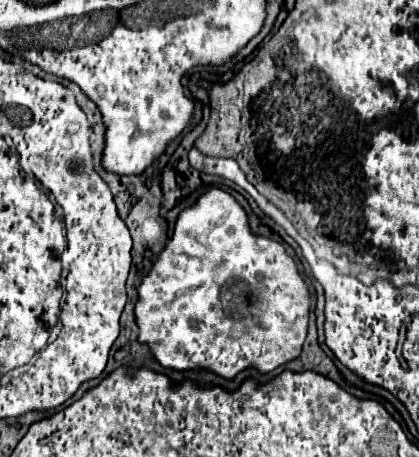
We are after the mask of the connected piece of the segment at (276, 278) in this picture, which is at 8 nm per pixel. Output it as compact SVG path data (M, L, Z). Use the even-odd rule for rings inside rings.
M209 186L195 204L183 208L177 216L173 234L167 238L163 250L157 254L157 260L153 262L149 274L141 280L141 284L137 286L137 300L135 300L135 322L139 328L137 334L137 342L145 344L149 348L149 352L153 354L153 358L169 370L177 370L177 372L187 372L187 370L209 370L225 380L233 380L239 372L247 370L247 368L255 368L259 374L269 374L271 370L299 358L305 336L307 336L307 328L309 328L309 312L311 312L311 290L307 286L307 282L303 280L303 276L299 274L299 268L295 264L295 260L285 252L285 248L277 242L271 240L267 236L259 236L253 234L249 228L249 220L247 220L247 212L239 206L239 202L225 190L217 188L217 186Z

